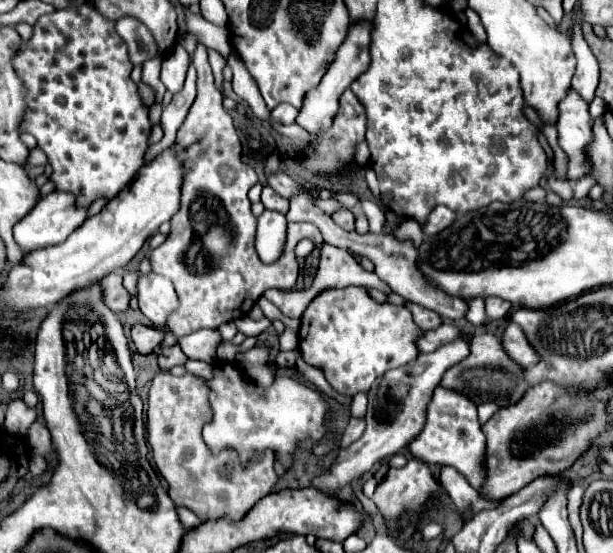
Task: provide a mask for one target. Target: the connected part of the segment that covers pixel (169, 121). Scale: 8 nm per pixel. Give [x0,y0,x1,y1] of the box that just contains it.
[145,65,195,165]

